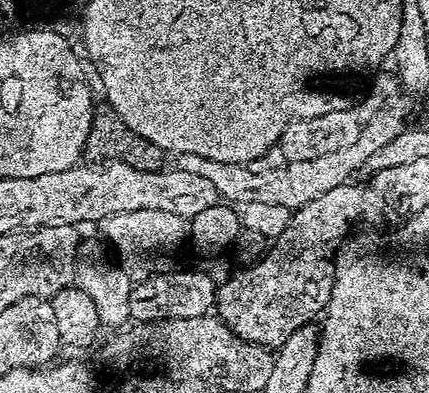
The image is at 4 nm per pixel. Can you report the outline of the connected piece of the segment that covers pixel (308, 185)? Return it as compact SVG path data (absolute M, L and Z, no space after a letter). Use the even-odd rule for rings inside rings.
M392 104L387 106L377 116L366 119L363 124L361 136L357 136L354 144L349 148L341 148L338 152L328 152L326 156L317 156L317 160L293 160L292 162L280 161L280 166L263 166L248 164L225 164L221 160L209 160L205 156L196 154L180 154L177 158L178 169L185 172L194 172L205 176L212 181L222 199L228 198L234 204L285 204L285 208L297 211L309 200L317 200L324 192L329 192L338 186L348 185L359 169L363 170L371 156L384 147L385 144L395 140L405 128L403 110ZM263 166L263 167L262 167ZM260 168L260 170L258 170Z

